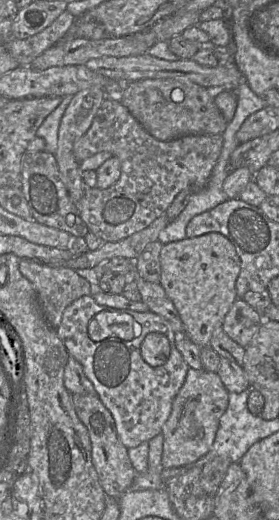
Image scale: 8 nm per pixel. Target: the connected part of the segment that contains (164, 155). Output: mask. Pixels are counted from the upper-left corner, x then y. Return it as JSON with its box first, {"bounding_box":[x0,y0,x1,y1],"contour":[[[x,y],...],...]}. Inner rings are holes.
{"bounding_box":[73,99,223,242],"contour":[[[104,99],[88,131],[75,143],[73,154],[77,163],[100,152],[109,152],[119,159],[119,180],[106,189],[85,186],[82,198],[75,203],[78,213],[88,230],[105,242],[117,242],[149,226],[165,211],[182,190],[192,193],[201,191],[211,175],[221,149],[223,136],[187,135],[171,141],[160,141],[152,137],[119,101]]]}

